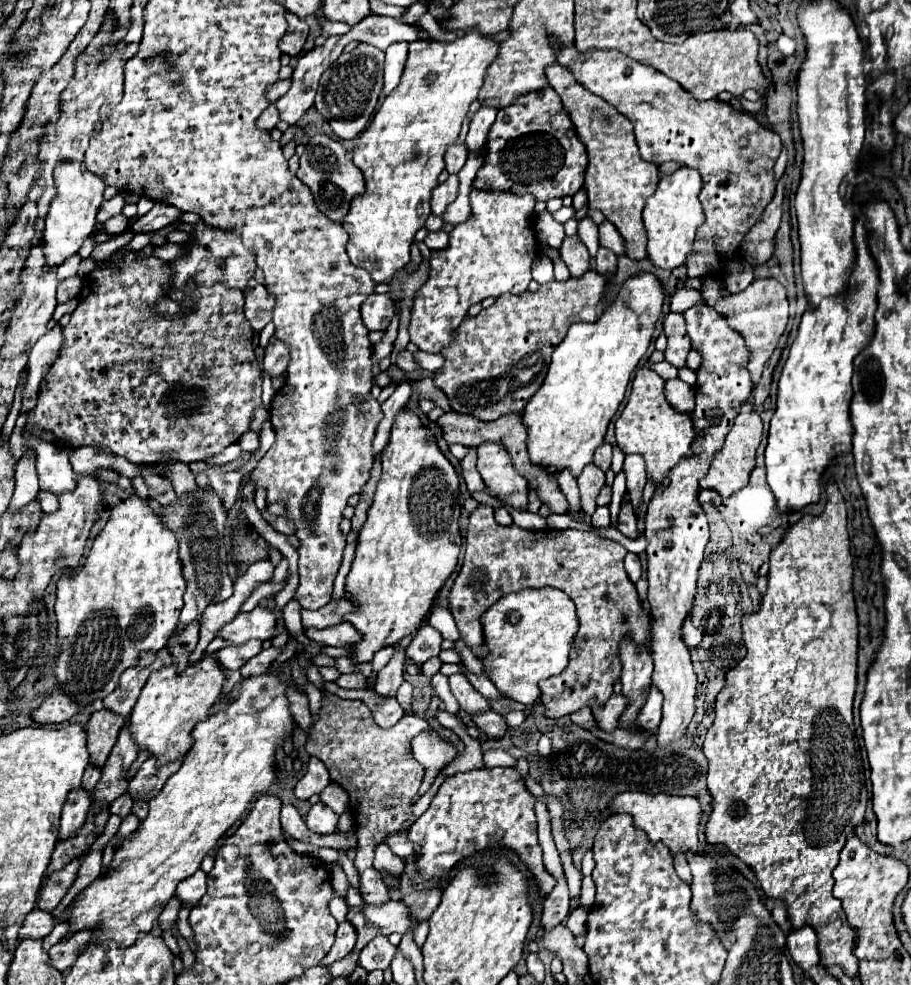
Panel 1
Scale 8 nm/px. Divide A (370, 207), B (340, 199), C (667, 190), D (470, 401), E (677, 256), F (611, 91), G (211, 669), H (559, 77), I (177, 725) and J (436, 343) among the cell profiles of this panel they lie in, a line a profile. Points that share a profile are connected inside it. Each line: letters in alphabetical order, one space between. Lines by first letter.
A
B
C E
D
F
G I
H
J

